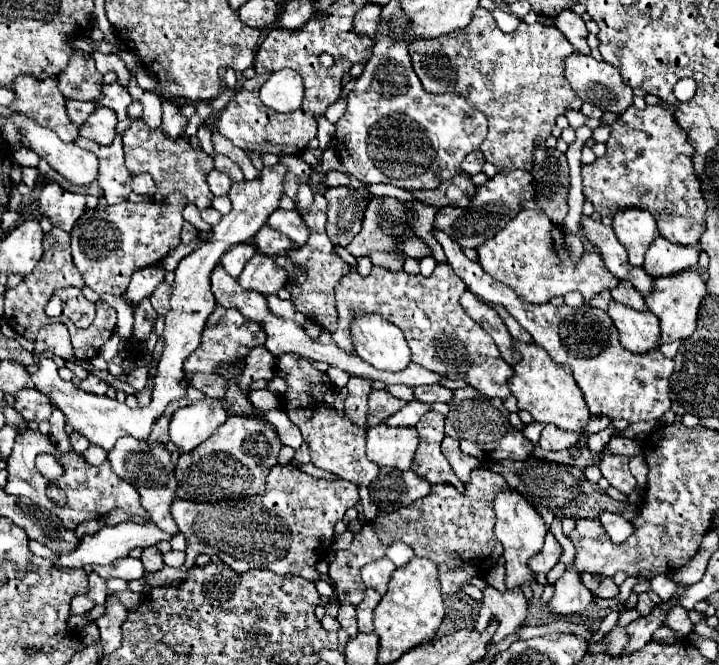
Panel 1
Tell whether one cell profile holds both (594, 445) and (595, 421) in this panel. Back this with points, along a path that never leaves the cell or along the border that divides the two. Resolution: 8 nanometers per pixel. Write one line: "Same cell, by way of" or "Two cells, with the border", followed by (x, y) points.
Two cells, with the border (586, 436), (589, 436), (590, 434), (596, 434), (596, 432), (602, 432), (602, 430), (605, 430), (612, 423)

